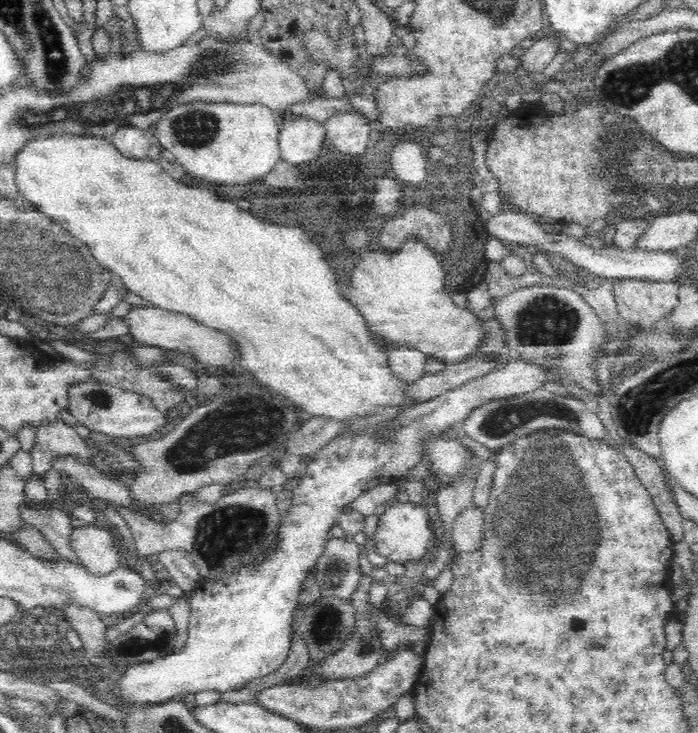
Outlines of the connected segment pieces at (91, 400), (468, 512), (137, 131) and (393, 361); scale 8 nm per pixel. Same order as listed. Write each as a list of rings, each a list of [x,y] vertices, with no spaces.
[[[92,376],[86,381],[68,384],[66,397],[68,397],[67,410],[75,416],[77,422],[90,431],[107,434],[117,440],[134,441],[157,437],[170,428],[170,424],[166,427],[170,422],[168,412],[156,410],[149,396],[120,386],[100,383]]]
[[[470,504],[468,508],[464,508],[456,516],[450,532],[456,551],[476,550],[477,546],[480,545],[480,540],[482,540],[482,535],[480,535],[482,516],[484,516],[483,508],[475,506],[475,504]]]
[[[132,125],[118,128],[110,141],[124,156],[140,159],[148,158],[155,143],[152,131]]]
[[[391,347],[386,350],[386,361],[392,375],[401,382],[412,384],[425,373],[427,355],[406,347]]]

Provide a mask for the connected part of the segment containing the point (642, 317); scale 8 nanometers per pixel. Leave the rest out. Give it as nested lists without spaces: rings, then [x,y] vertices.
[[[624,278],[613,280],[613,294],[618,304],[619,317],[639,329],[655,327],[660,320],[672,315],[678,303],[678,282],[660,282],[644,278]]]

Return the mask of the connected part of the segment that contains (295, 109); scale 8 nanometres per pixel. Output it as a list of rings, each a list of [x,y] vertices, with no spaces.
[[[320,96],[308,102],[300,102],[290,106],[290,112],[294,116],[305,116],[306,118],[313,118],[324,124],[326,119],[332,114],[342,112],[356,112],[354,106],[350,104],[348,97],[343,98],[325,98]]]

